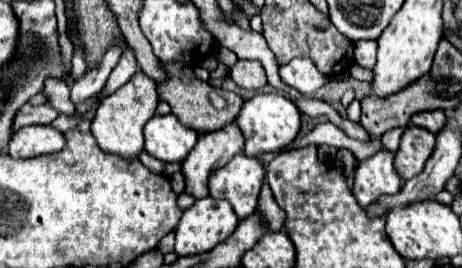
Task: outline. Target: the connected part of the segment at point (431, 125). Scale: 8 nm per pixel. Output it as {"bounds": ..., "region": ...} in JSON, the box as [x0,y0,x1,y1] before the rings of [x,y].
{"bounds":[411,109,445,133],"region":[[[435,109],[435,111],[423,111],[423,113],[415,113],[415,117],[411,117],[413,125],[417,127],[423,127],[423,129],[429,129],[431,133],[439,133],[441,127],[445,125],[445,113],[441,109]]]}

